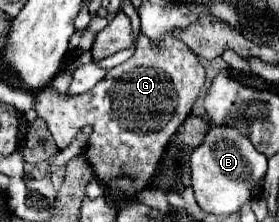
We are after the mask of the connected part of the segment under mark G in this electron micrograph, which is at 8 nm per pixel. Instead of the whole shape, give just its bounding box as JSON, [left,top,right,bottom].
[29,35,203,197]

